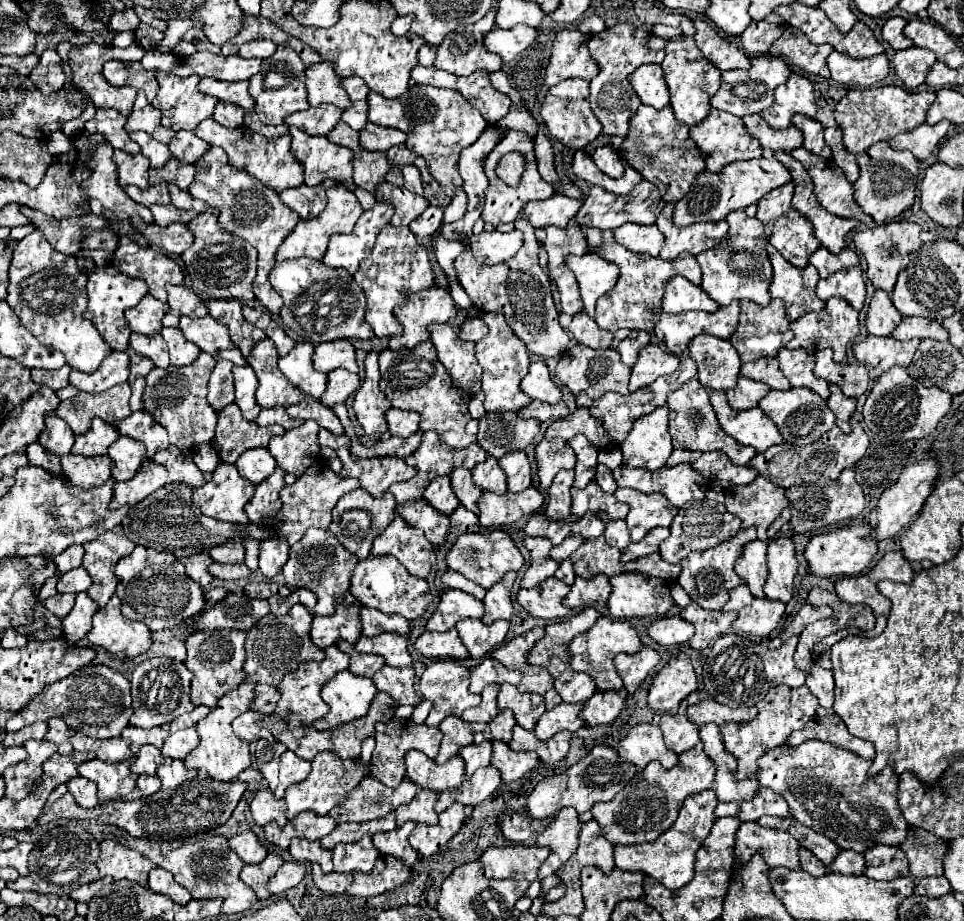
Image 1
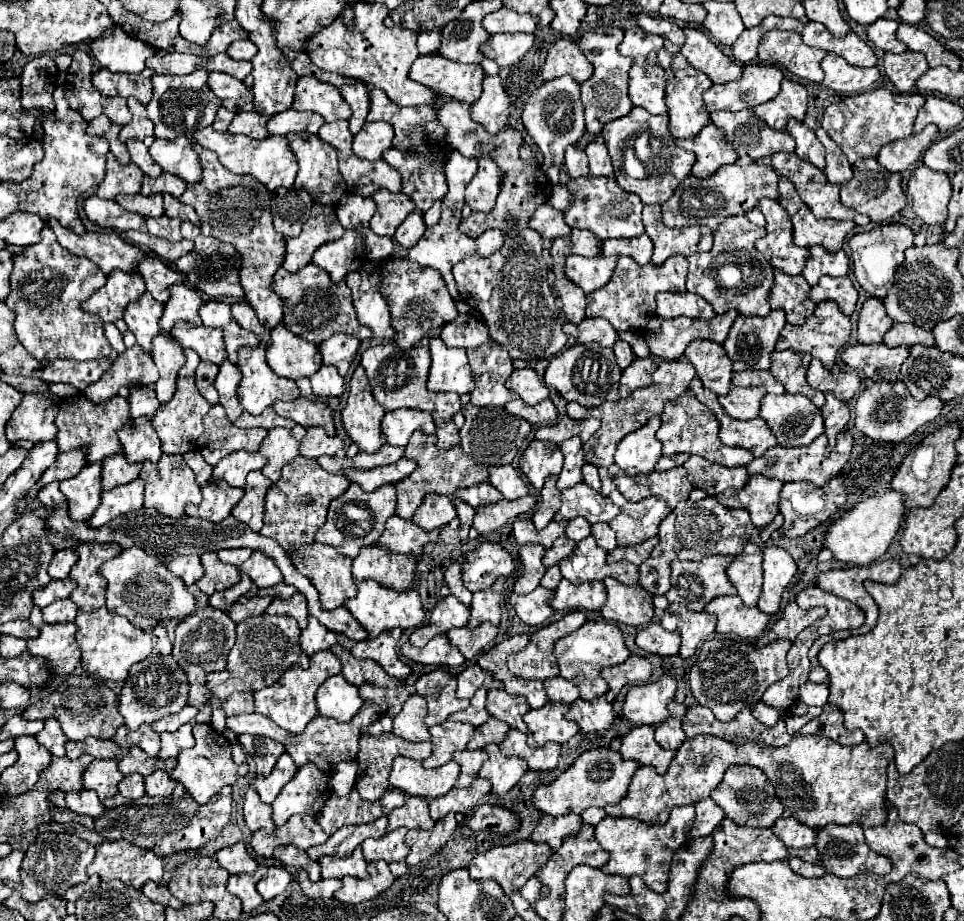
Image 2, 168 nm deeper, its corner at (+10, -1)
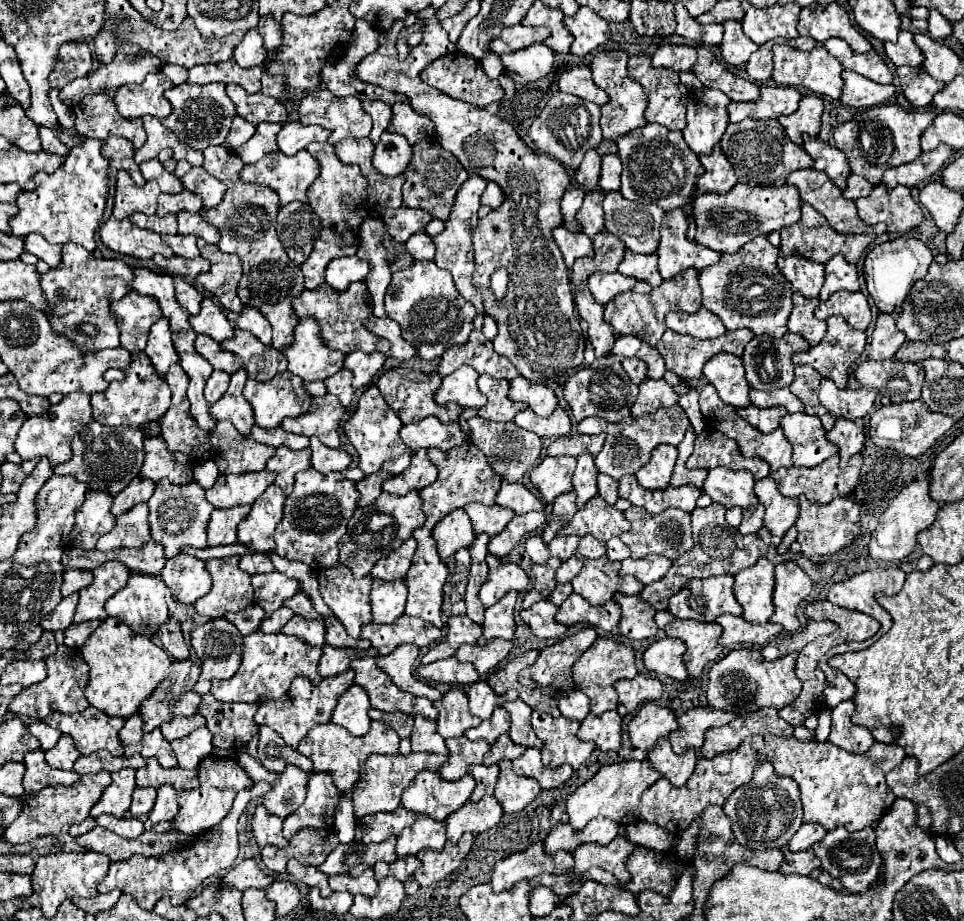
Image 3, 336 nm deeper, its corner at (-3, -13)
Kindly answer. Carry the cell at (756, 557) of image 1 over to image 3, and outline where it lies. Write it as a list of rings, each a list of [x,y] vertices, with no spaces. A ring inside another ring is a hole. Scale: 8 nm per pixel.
[[[759,558],[755,566],[745,568],[743,572],[739,572],[735,576],[735,584],[733,584],[733,594],[737,598],[737,602],[743,606],[743,618],[751,624],[767,624],[771,614],[773,614],[773,564],[767,558]]]

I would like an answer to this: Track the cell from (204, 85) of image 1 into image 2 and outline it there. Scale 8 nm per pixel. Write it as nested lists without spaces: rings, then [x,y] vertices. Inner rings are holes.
[[[210,72],[210,90],[222,100],[222,106],[232,112],[246,112],[254,108],[254,96],[238,78],[230,78],[224,72]]]

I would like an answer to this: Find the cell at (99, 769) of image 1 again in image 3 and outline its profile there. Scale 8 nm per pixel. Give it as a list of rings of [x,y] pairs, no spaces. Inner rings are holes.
[[[123,768],[111,774],[111,784],[103,790],[101,800],[91,808],[91,816],[97,818],[99,814],[113,814],[121,818],[131,804],[131,794],[135,790],[135,770]]]

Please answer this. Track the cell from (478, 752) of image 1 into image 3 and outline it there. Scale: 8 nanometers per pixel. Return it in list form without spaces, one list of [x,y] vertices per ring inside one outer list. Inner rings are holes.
[[[473,764],[469,768],[469,774],[475,778],[477,786],[471,794],[471,800],[473,802],[479,802],[485,794],[493,794],[493,788],[497,784],[497,778],[499,778],[499,766],[497,764],[491,764],[491,766],[485,766],[485,764]]]

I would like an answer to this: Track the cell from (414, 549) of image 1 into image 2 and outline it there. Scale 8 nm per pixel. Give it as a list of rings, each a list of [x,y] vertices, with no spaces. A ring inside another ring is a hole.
[[[368,546],[362,548],[360,556],[354,560],[352,578],[358,582],[374,580],[396,592],[404,592],[414,580],[414,570],[416,558],[412,554],[390,554],[382,548]]]

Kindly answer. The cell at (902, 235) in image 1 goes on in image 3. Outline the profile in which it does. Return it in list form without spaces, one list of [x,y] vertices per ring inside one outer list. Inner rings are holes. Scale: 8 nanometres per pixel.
[[[899,236],[895,240],[887,240],[887,242],[871,248],[865,256],[863,276],[867,282],[867,290],[869,290],[875,306],[879,308],[879,312],[899,314],[901,304],[907,298],[911,286],[927,274],[927,268],[931,262],[933,262],[933,252],[917,238]]]

